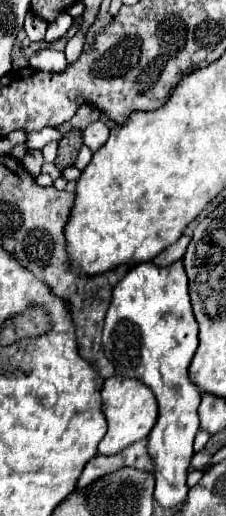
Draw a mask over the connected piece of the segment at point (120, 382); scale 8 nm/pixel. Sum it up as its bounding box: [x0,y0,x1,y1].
[98,376,158,456]

